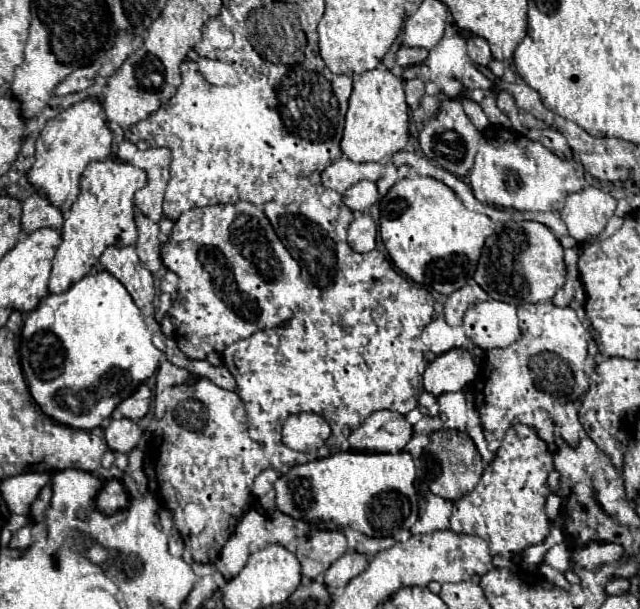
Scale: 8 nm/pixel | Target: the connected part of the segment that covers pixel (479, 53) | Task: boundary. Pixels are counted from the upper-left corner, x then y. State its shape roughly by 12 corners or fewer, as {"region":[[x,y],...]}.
{"region":[[481,37],[467,41],[473,63],[487,65],[491,61],[489,43]]}

